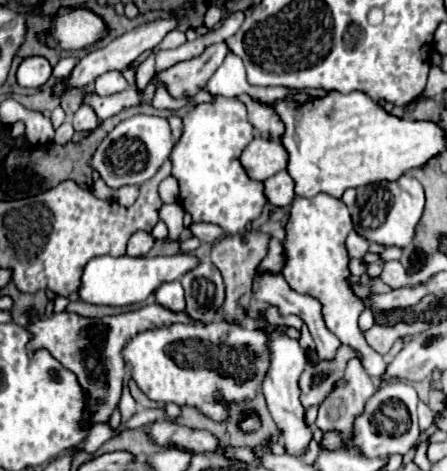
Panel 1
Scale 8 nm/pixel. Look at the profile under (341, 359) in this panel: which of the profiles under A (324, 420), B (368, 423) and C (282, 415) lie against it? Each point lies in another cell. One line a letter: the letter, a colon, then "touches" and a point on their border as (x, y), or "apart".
A: touches (344, 378)
B: apart
C: touches (300, 387)

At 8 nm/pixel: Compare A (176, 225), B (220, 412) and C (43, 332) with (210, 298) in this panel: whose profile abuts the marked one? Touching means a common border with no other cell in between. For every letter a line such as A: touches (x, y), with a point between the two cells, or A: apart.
A: apart
B: touches (204, 321)
C: touches (188, 315)

